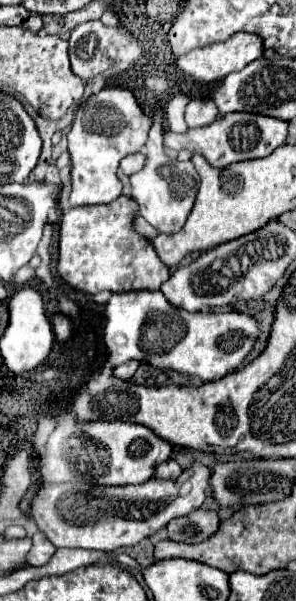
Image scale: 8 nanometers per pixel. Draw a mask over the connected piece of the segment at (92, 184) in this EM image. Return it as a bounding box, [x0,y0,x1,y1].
[69,87,151,207]

